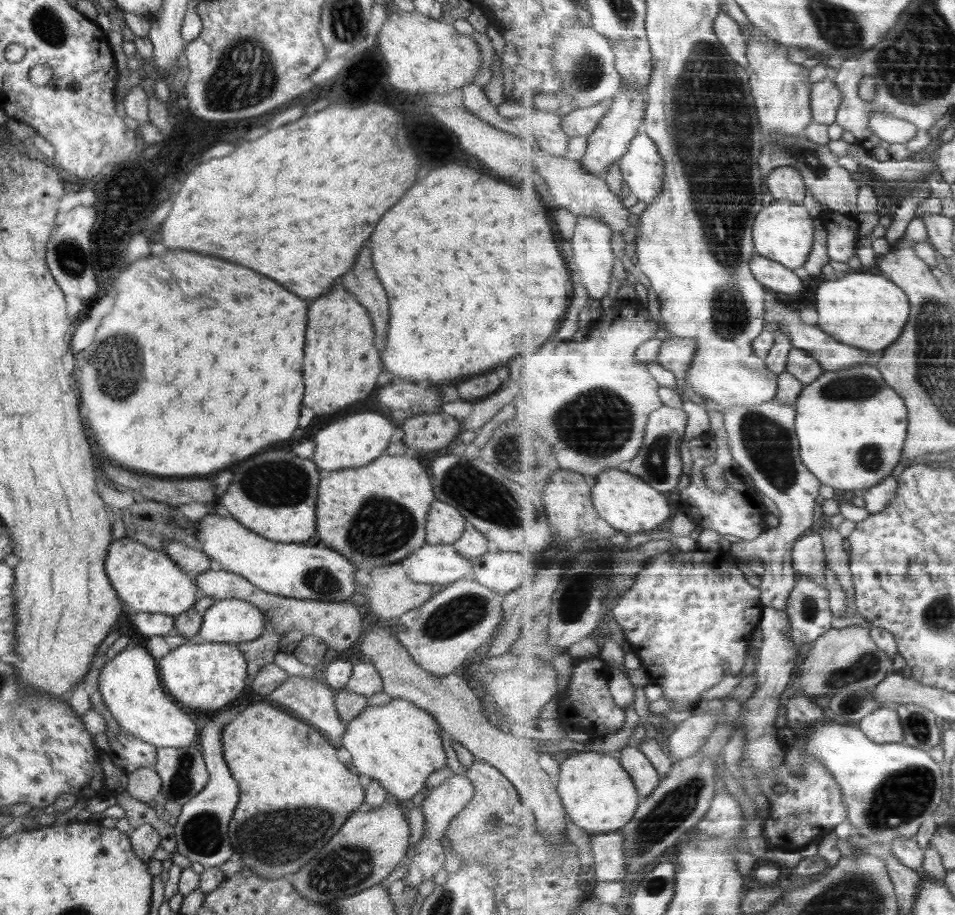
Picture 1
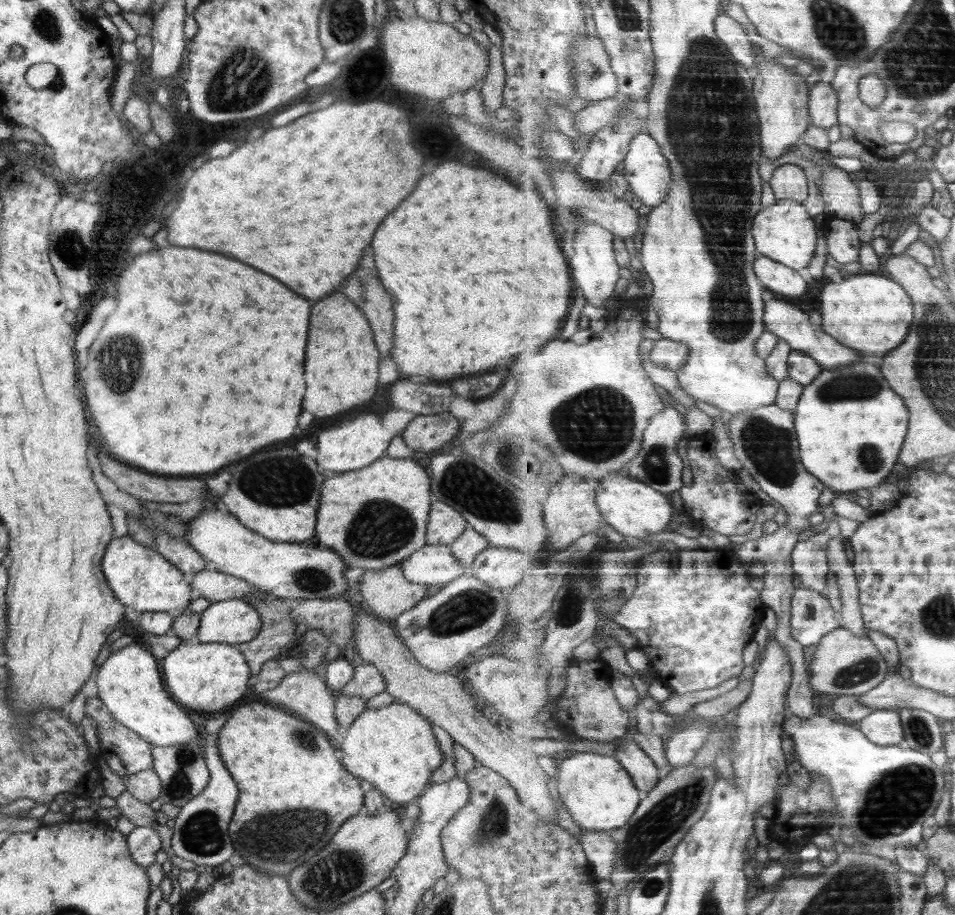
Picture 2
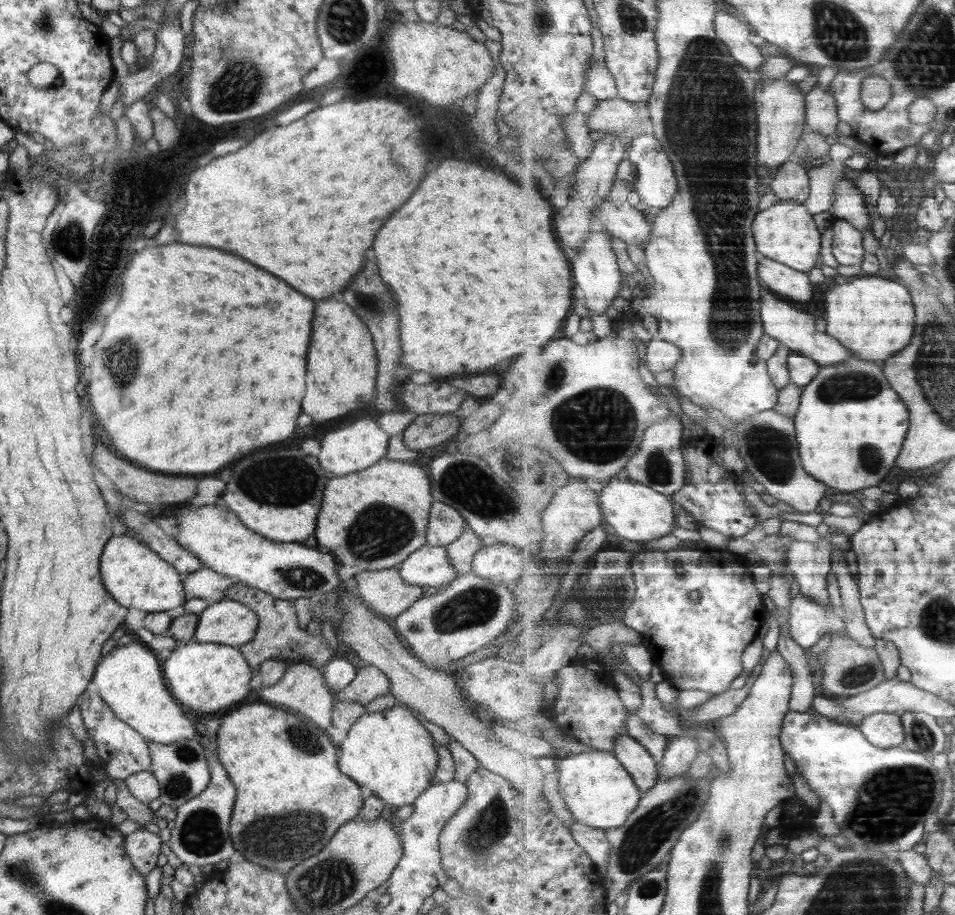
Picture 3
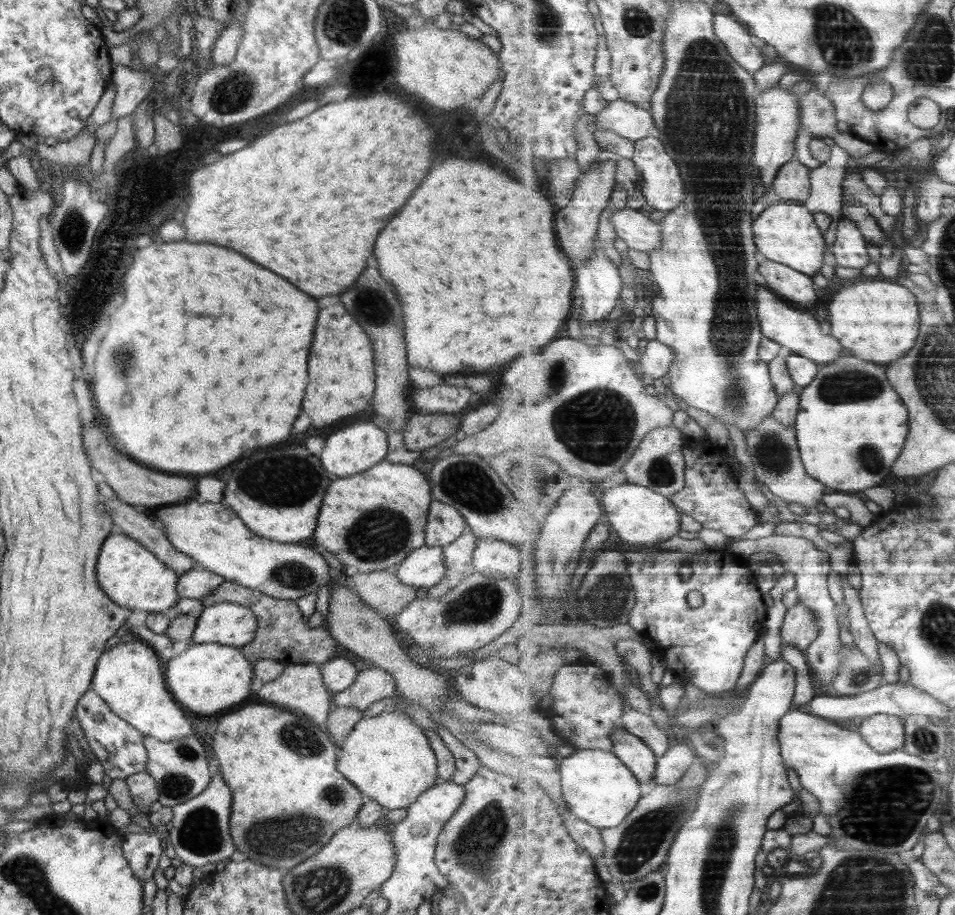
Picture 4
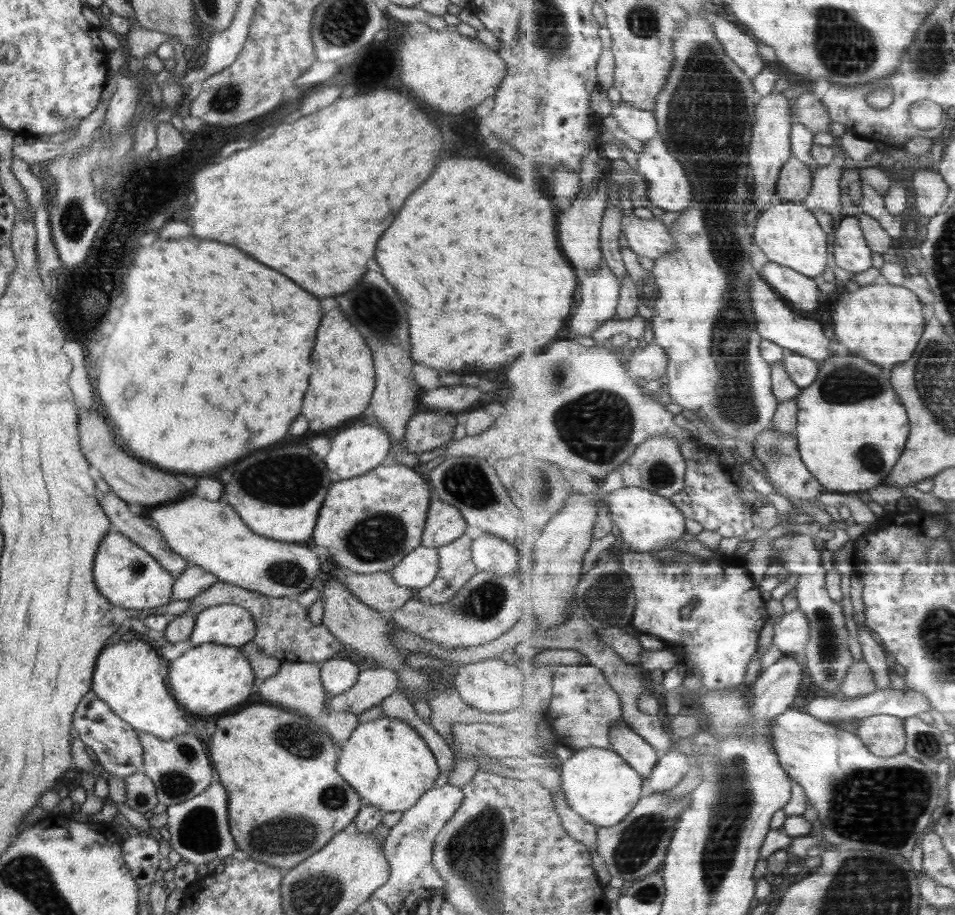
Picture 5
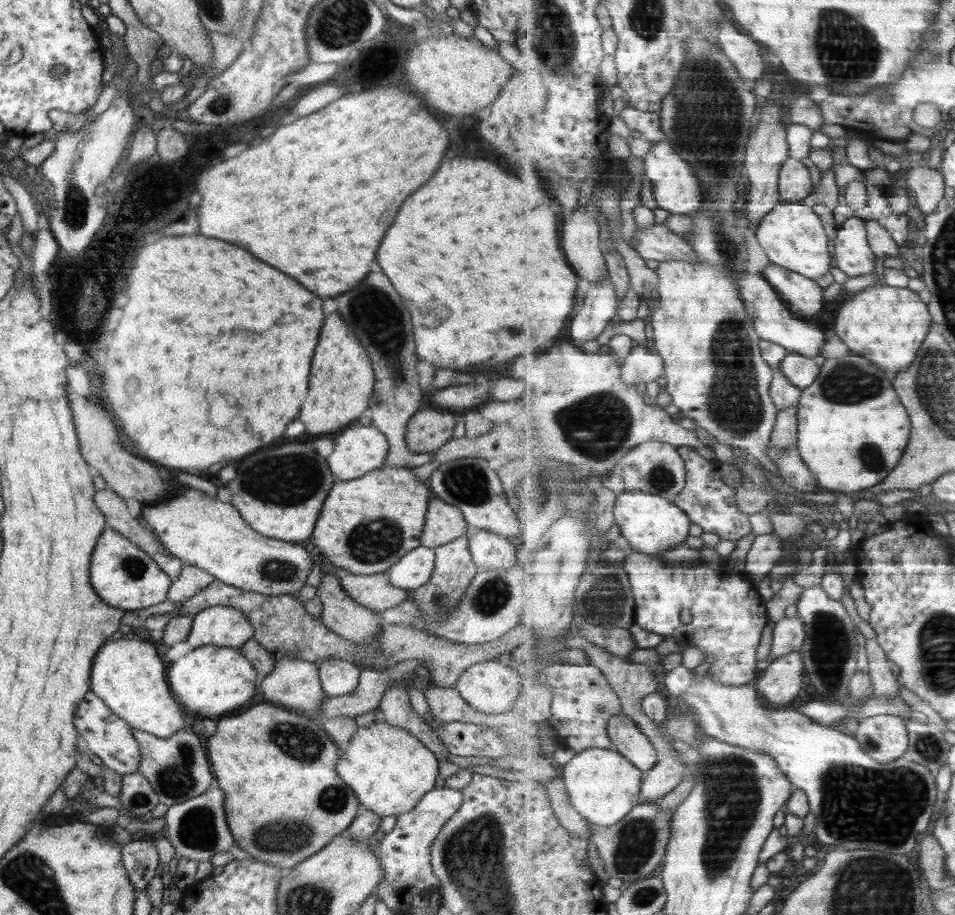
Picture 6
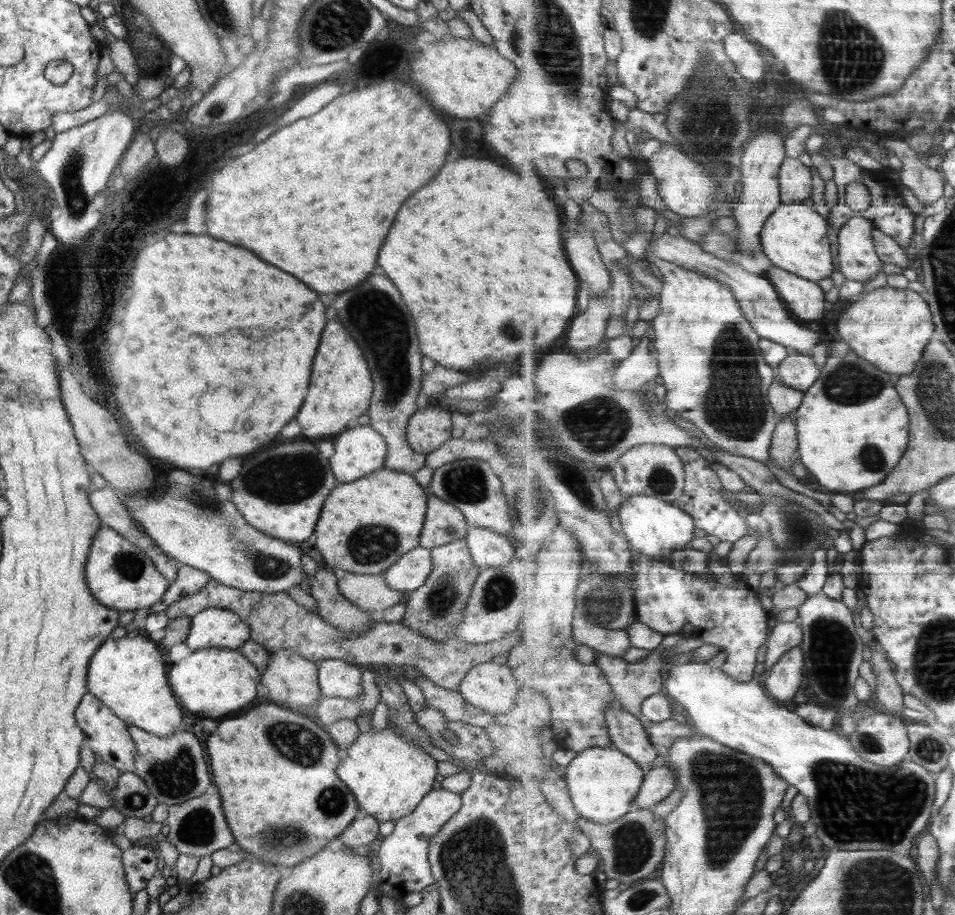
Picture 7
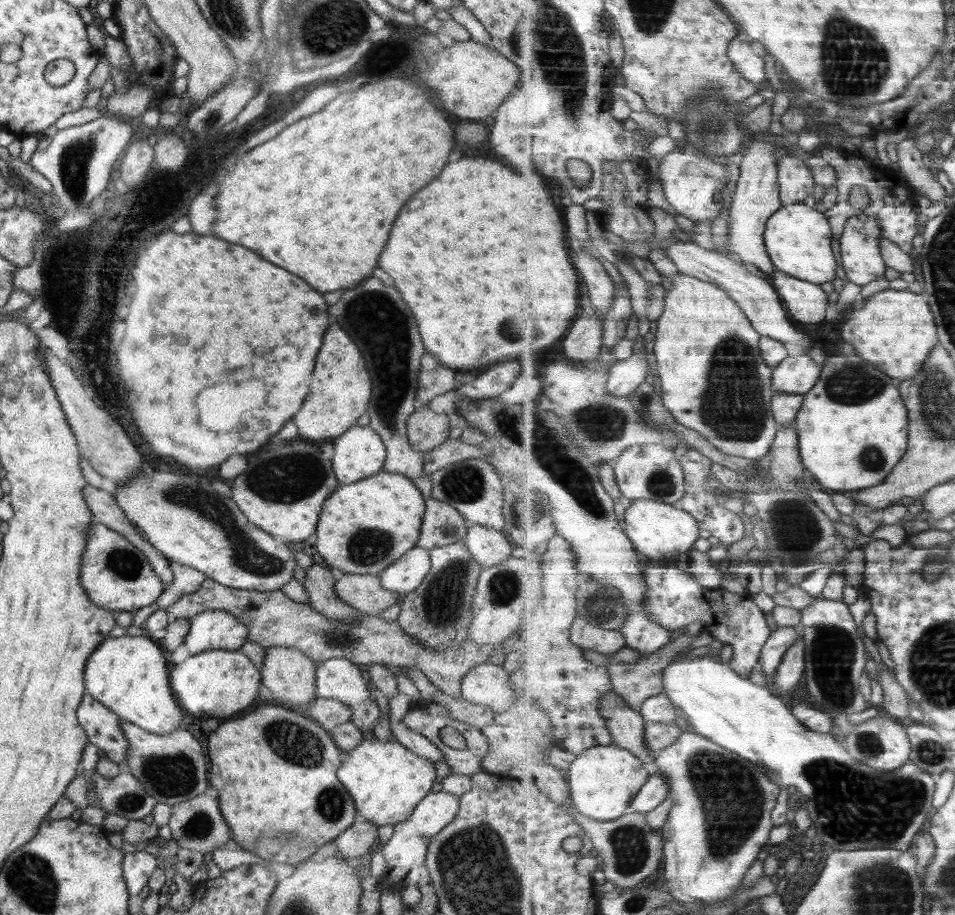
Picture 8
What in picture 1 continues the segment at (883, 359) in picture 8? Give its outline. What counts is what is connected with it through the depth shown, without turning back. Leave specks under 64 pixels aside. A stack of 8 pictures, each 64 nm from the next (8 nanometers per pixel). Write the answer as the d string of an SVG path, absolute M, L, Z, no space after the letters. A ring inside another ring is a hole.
M849 271L830 282L824 282L817 298L820 326L826 332L832 332L832 336L846 344L872 352L880 352L896 344L902 338L912 314L908 294L882 273Z

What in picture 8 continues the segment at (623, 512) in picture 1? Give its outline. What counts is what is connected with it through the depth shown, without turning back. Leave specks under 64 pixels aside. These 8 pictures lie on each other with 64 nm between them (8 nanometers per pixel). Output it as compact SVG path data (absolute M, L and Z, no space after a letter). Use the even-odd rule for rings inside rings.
M641 498L627 502L624 528L633 540L635 547L645 557L657 562L675 562L683 552L690 552L700 540L699 520L687 510L658 499Z

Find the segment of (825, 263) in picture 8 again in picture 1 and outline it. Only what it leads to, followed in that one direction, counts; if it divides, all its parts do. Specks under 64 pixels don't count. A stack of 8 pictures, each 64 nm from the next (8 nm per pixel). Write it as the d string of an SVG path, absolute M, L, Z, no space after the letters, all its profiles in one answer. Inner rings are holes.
M773 200L760 212L756 220L755 250L772 260L777 260L788 268L802 268L812 251L816 240L815 219L804 204L791 200Z

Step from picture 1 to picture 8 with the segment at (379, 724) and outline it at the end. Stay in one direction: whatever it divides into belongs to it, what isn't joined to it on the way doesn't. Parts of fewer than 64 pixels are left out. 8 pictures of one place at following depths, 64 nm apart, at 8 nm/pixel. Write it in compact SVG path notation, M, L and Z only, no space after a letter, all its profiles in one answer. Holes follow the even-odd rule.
M393 737L390 739L363 739L348 752L348 761L341 763L337 771L338 780L352 797L356 813L378 827L404 822L414 807L430 791L438 788L435 764L412 753Z

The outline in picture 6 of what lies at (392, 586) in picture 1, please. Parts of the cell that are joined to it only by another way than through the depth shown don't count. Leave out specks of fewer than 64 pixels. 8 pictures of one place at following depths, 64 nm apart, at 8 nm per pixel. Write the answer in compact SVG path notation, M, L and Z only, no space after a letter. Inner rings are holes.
M347 572L339 581L352 600L379 613L408 598L407 589L392 586L387 573L360 575Z

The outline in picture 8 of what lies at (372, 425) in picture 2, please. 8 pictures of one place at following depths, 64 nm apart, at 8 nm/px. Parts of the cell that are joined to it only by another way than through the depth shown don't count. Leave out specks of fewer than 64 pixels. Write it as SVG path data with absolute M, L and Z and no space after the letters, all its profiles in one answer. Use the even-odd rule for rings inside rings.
M369 426L349 428L334 440L331 465L339 484L352 484L380 472L387 450Z

